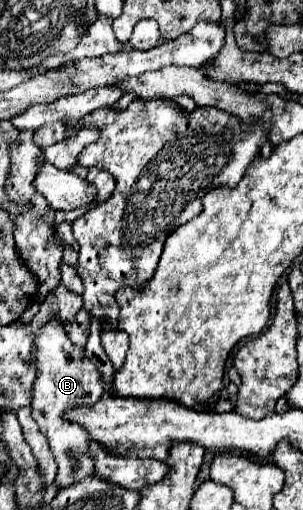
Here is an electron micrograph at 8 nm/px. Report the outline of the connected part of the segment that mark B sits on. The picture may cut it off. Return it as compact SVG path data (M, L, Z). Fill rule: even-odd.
M55 319L41 327L31 357L37 365L37 381L33 385L31 399L32 417L39 425L39 431L47 438L51 453L55 455L55 461L59 465L55 485L59 489L65 489L93 475L93 457L85 453L91 442L88 433L79 424L65 421L63 413L73 407L93 405L95 401L99 401L105 389L101 385L101 375L97 367L83 355L83 349L75 347L65 337L63 325ZM73 457L77 457L77 465L73 465Z

